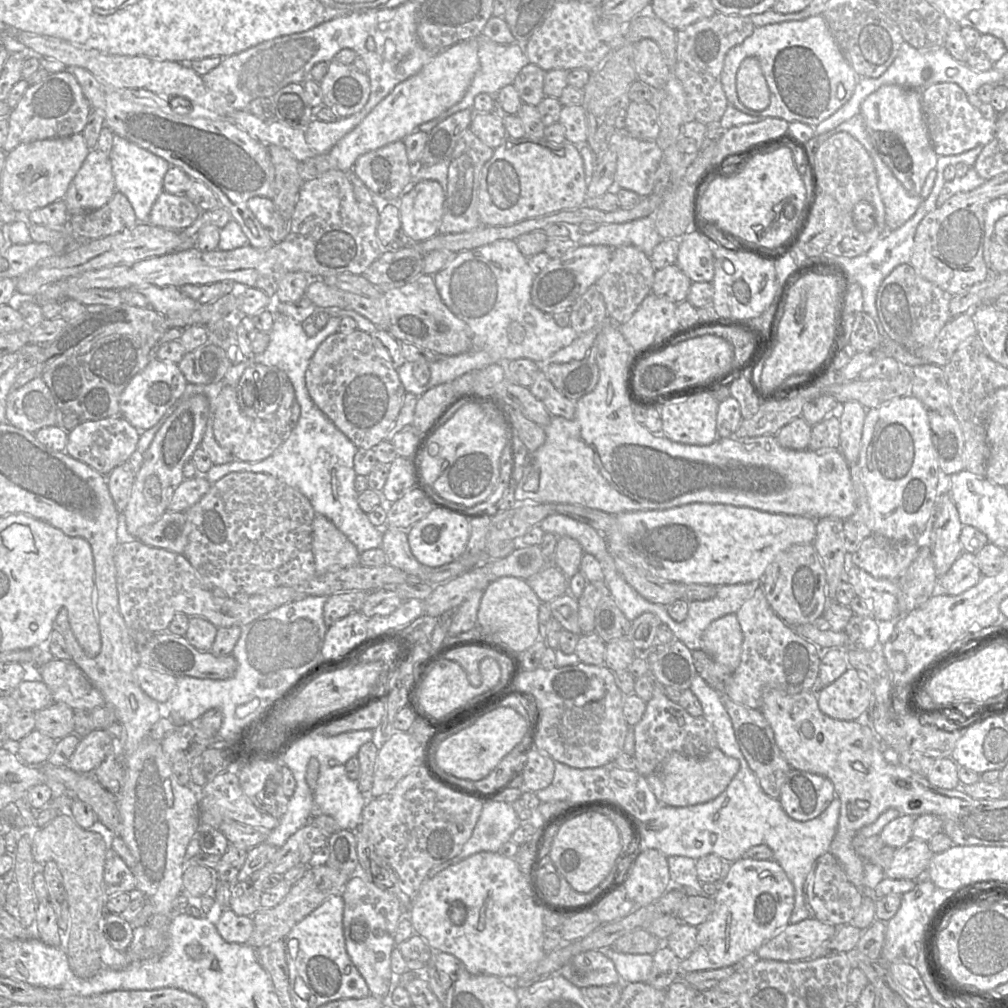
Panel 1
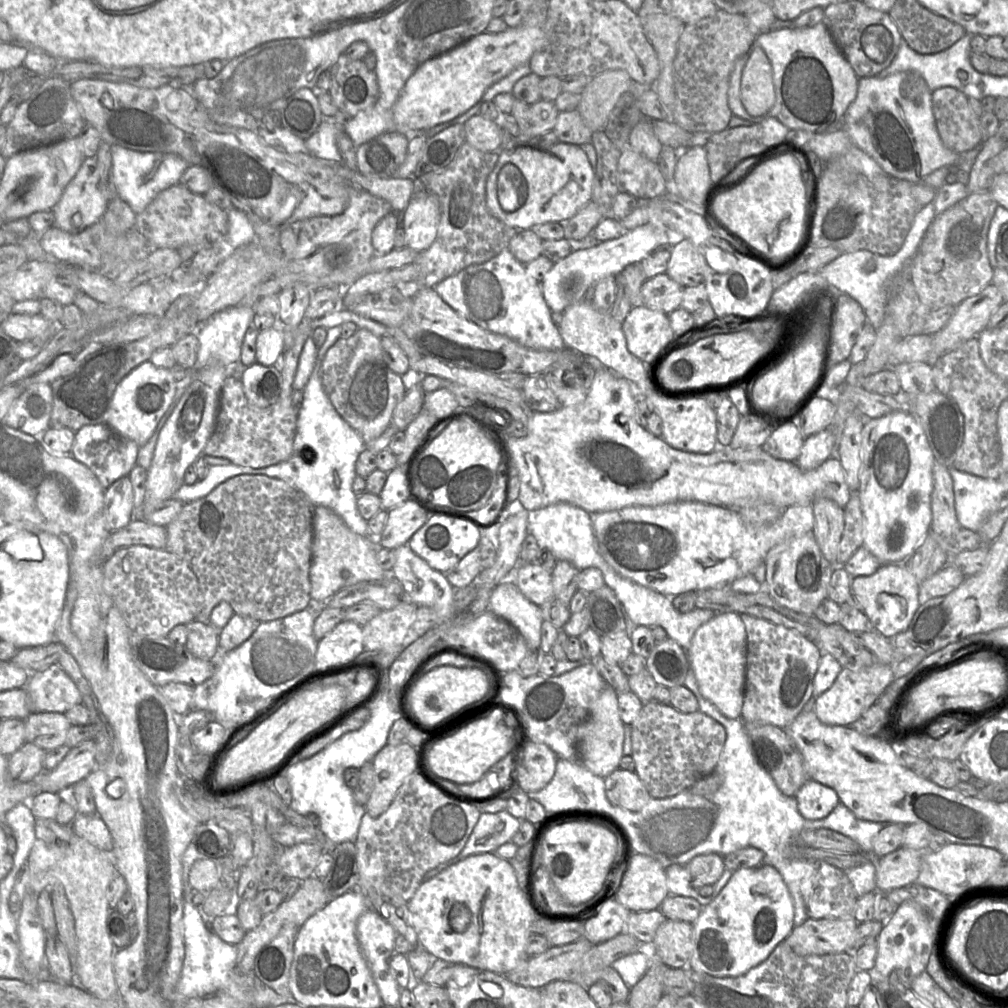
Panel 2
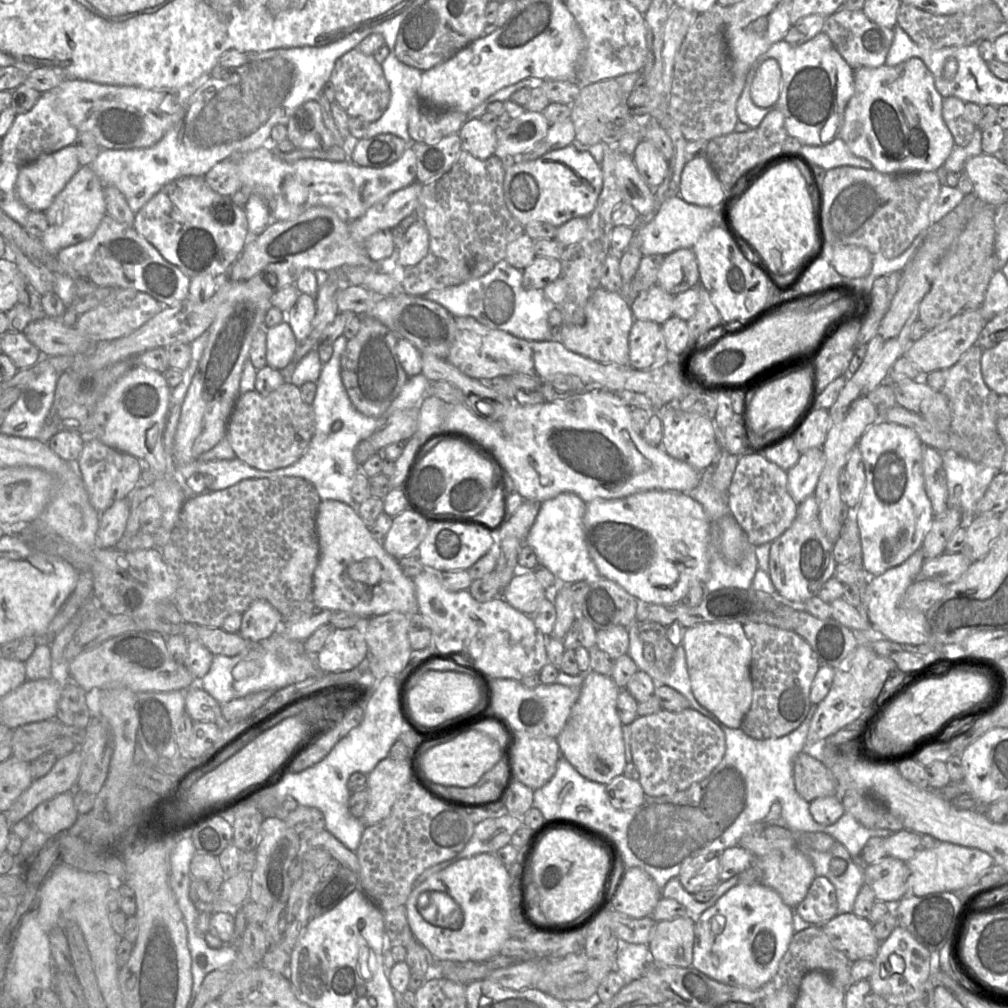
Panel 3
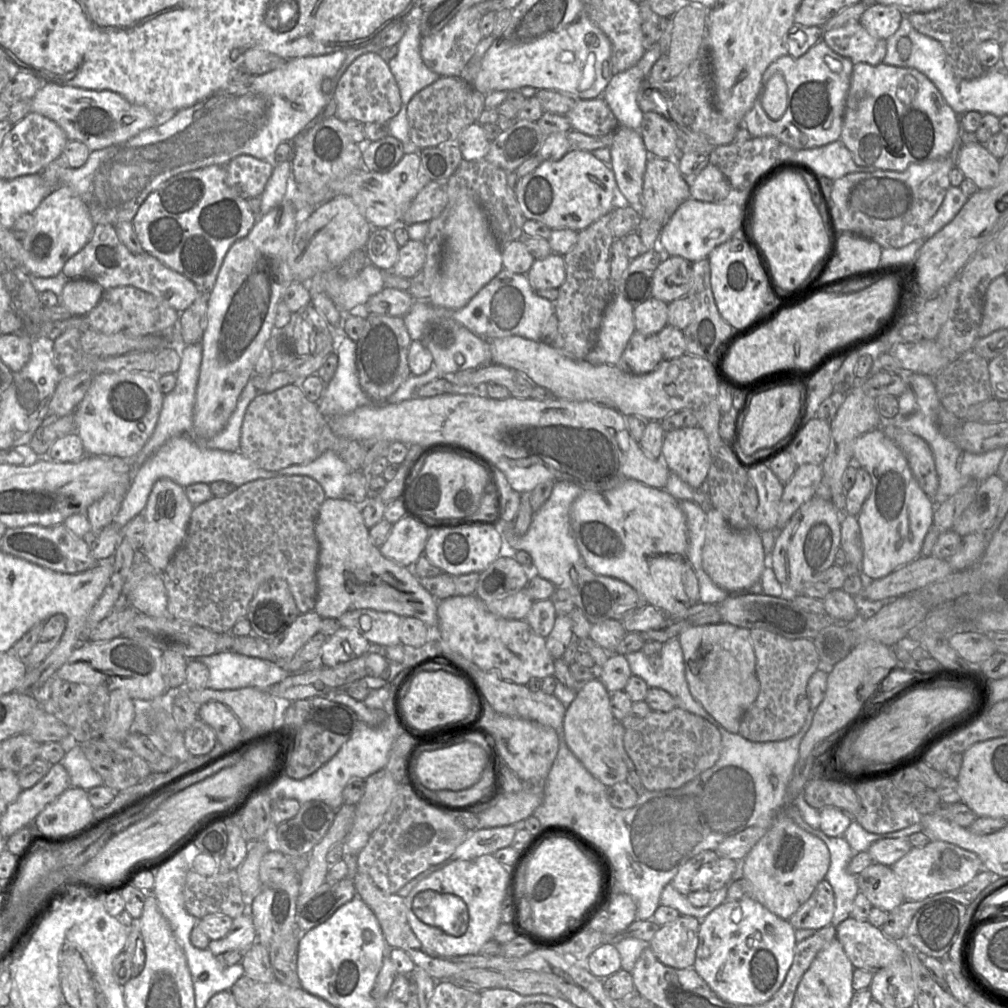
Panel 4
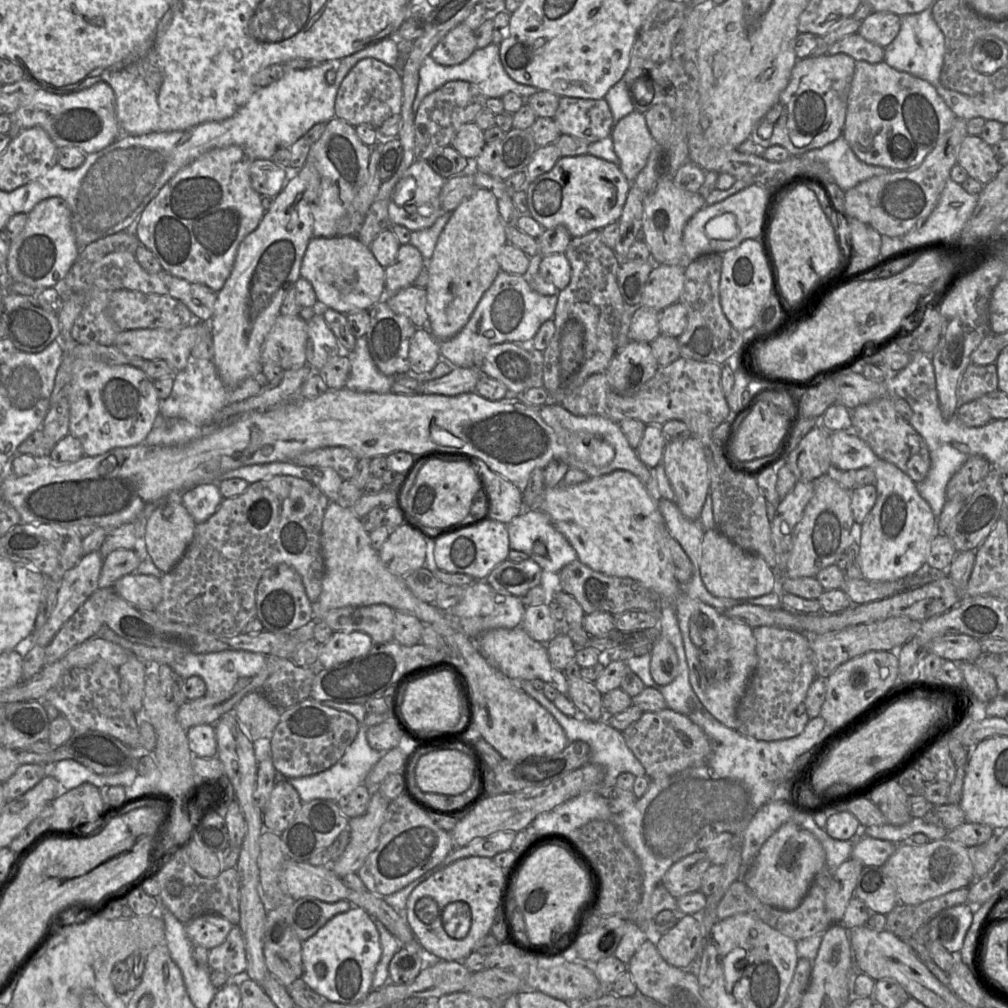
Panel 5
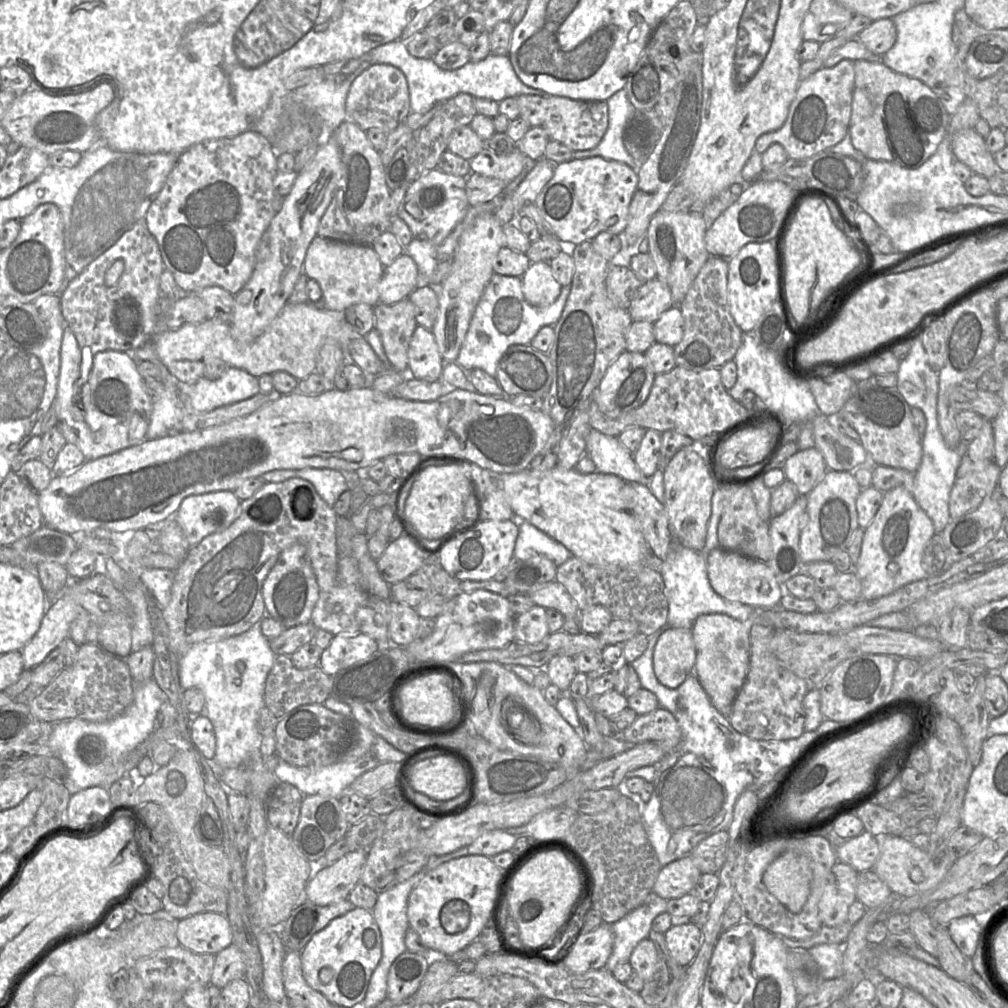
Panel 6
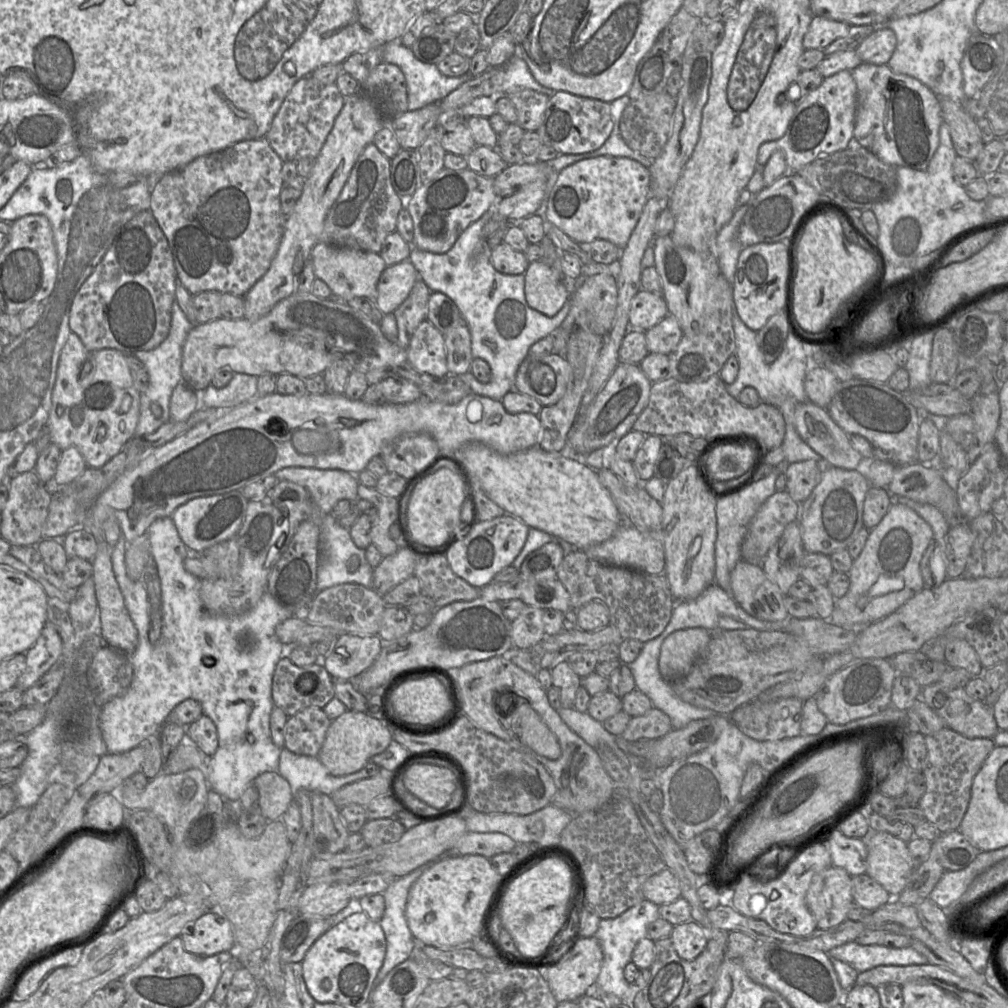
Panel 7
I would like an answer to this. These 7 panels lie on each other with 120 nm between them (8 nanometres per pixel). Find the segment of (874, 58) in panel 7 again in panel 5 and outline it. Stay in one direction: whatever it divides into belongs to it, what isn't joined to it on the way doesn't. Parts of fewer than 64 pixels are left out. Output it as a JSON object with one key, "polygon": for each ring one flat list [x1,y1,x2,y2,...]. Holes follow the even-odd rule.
{"polygon":[[873,11,861,22,857,33,866,40,885,48,896,38,900,27,901,16]]}

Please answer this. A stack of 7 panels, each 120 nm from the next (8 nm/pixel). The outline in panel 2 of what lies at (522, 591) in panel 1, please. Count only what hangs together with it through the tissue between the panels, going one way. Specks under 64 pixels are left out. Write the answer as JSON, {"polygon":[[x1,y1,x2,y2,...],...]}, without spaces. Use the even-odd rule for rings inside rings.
{"polygon":[[504,580,491,592,488,611,502,617,524,637,529,651,540,650,541,607,527,599,512,580]]}

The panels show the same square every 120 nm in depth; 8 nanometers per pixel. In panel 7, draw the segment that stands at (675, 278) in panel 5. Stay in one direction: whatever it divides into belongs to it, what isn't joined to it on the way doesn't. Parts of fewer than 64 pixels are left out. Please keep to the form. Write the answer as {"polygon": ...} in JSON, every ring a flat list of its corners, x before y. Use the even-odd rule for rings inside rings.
{"polygon":[[640,289,631,301,629,325,632,329,646,332,668,314,668,307,662,294]]}

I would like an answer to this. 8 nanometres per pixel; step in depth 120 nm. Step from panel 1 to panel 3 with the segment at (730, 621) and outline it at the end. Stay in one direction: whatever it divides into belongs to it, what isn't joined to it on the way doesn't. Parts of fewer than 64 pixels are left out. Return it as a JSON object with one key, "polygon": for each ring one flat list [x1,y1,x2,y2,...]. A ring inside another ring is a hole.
{"polygon":[[704,623,686,628,682,646,694,697,700,705,731,729,738,729,748,713,753,694,750,675,751,644,743,625,734,623]]}

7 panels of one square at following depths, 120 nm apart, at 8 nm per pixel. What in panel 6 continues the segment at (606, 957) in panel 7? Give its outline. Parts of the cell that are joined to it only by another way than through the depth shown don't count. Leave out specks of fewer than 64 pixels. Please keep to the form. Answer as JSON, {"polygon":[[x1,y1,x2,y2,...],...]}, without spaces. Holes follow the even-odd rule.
{"polygon":[[652,891,640,906,611,925,614,945,605,969,612,973,619,964,629,961,638,943,648,938,654,919,667,912,667,903]]}

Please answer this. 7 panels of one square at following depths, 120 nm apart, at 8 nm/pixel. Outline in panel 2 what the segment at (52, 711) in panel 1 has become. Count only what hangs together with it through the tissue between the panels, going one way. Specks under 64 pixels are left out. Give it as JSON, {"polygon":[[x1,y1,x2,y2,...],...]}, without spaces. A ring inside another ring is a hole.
{"polygon":[[31,713,25,722,25,742,48,752,65,744,71,724,64,713]]}

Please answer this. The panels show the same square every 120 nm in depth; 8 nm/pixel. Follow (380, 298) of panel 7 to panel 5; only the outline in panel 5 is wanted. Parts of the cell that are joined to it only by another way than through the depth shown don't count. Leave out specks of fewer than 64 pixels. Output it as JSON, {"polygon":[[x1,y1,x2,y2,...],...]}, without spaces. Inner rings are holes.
{"polygon":[[401,244,394,263,385,268,385,295,393,295,414,284,425,258,412,244]]}

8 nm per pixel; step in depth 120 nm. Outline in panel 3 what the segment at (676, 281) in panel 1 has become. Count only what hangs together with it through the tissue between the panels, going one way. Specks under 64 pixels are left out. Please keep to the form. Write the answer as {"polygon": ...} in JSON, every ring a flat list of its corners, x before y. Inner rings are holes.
{"polygon":[[655,284,628,304,635,320,662,325,674,316,674,297]]}

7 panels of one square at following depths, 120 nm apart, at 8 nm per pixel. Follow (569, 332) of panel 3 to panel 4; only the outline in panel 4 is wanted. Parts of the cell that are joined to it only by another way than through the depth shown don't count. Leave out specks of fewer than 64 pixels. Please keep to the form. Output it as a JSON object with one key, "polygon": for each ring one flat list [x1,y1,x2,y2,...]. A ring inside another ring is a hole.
{"polygon":[[615,293,607,305,598,338,585,361,594,365,617,365,631,336,636,332,634,307,619,293]]}

